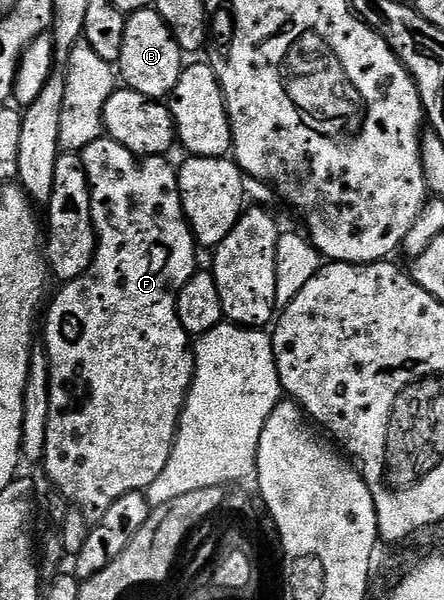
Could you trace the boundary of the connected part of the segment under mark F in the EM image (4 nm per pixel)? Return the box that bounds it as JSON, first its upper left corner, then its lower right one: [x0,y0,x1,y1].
[43,138,199,522]

